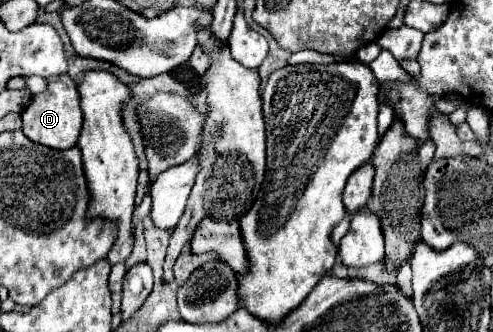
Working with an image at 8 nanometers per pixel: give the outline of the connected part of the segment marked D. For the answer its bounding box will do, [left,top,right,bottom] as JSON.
[21,74,83,150]

